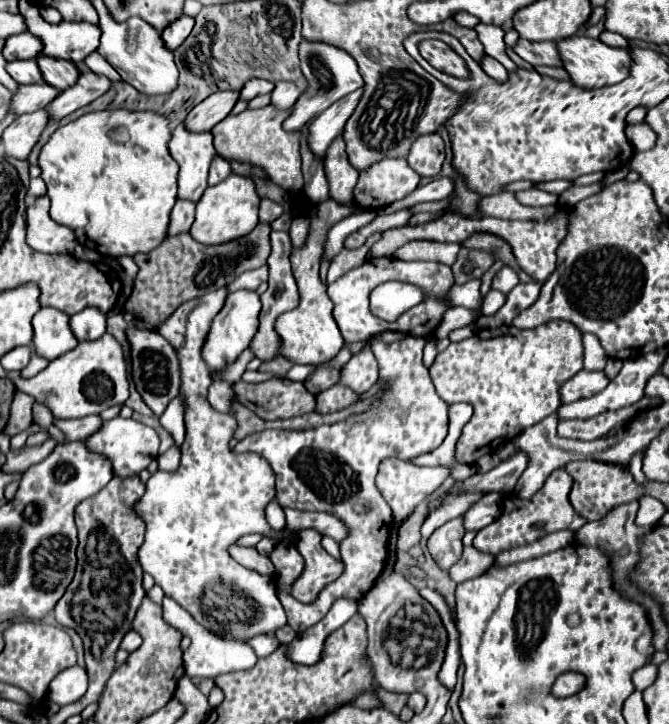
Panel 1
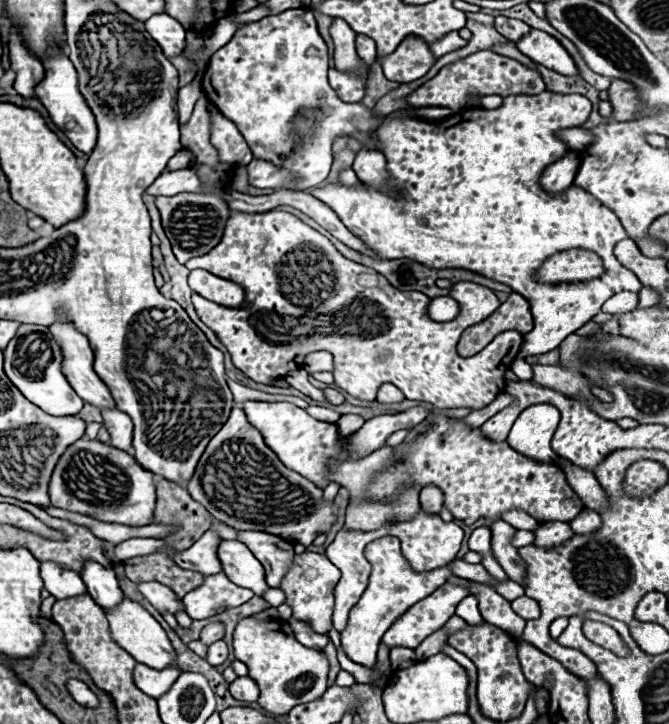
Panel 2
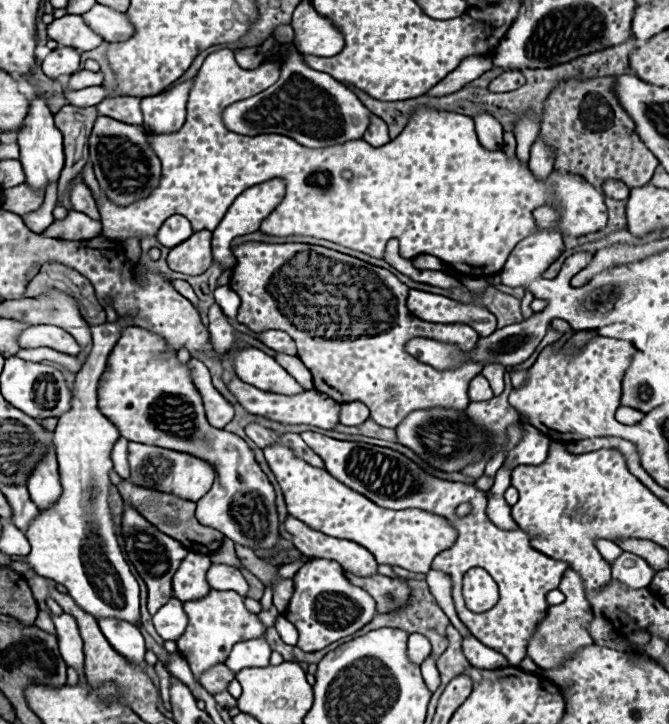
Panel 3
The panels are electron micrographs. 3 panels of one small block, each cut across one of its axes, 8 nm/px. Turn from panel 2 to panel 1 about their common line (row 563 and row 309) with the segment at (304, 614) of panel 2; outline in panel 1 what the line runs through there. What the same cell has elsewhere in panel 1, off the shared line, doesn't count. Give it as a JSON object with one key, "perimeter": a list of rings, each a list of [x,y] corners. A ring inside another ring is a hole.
{"perimeter":[[[326,200],[322,204],[318,204],[312,214],[310,214],[310,232],[308,238],[304,242],[304,246],[294,248],[290,262],[292,262],[292,272],[294,278],[298,282],[298,290],[300,290],[300,304],[278,316],[276,320],[276,332],[282,338],[282,356],[292,360],[294,364],[322,364],[330,358],[334,358],[342,346],[344,346],[344,338],[332,318],[332,302],[326,294],[326,286],[320,282],[318,278],[318,268],[320,268],[320,258],[324,254],[324,242],[326,242],[326,234],[328,230],[338,224],[342,218],[348,218],[352,214],[350,206],[338,204],[334,200]]]}

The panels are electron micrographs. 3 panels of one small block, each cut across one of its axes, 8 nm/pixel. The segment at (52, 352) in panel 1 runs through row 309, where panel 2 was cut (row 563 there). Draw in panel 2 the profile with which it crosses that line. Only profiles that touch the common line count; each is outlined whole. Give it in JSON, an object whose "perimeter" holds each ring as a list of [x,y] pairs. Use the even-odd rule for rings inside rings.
{"perimeter":[[[40,562],[40,576],[44,580],[44,588],[56,598],[56,600],[66,600],[66,598],[76,598],[86,594],[86,586],[80,578],[78,572],[64,570],[56,566],[54,562]]]}

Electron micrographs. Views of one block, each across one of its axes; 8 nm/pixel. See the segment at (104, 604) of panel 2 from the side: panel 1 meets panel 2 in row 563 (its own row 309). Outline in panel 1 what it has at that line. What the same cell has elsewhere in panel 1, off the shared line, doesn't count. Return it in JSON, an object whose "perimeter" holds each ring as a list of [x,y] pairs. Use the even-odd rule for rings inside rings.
{"perimeter":[[[86,308],[70,316],[70,328],[78,342],[98,340],[106,332],[106,314],[96,308]]]}

